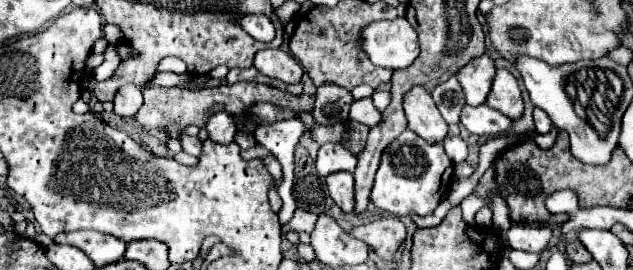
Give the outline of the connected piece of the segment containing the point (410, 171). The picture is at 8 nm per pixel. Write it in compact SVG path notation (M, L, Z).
M405 130L385 152L381 158L381 166L375 176L375 186L371 190L371 202L375 208L389 212L393 216L409 216L431 214L437 204L449 192L453 182L453 162L443 150L443 142L427 144L415 132Z

